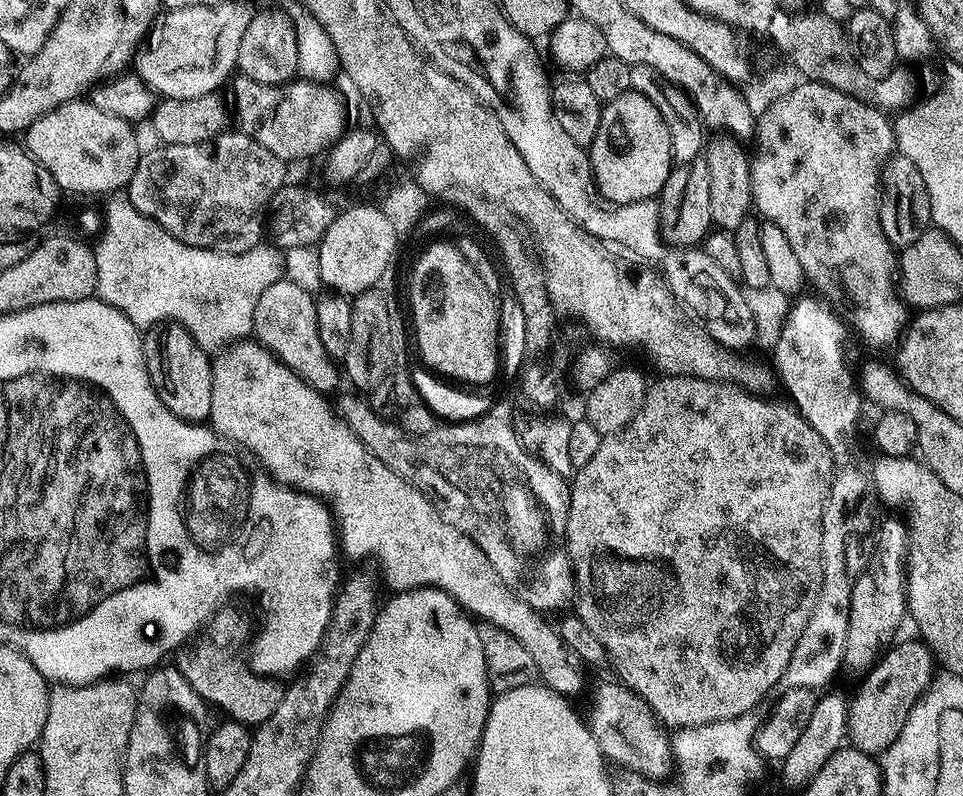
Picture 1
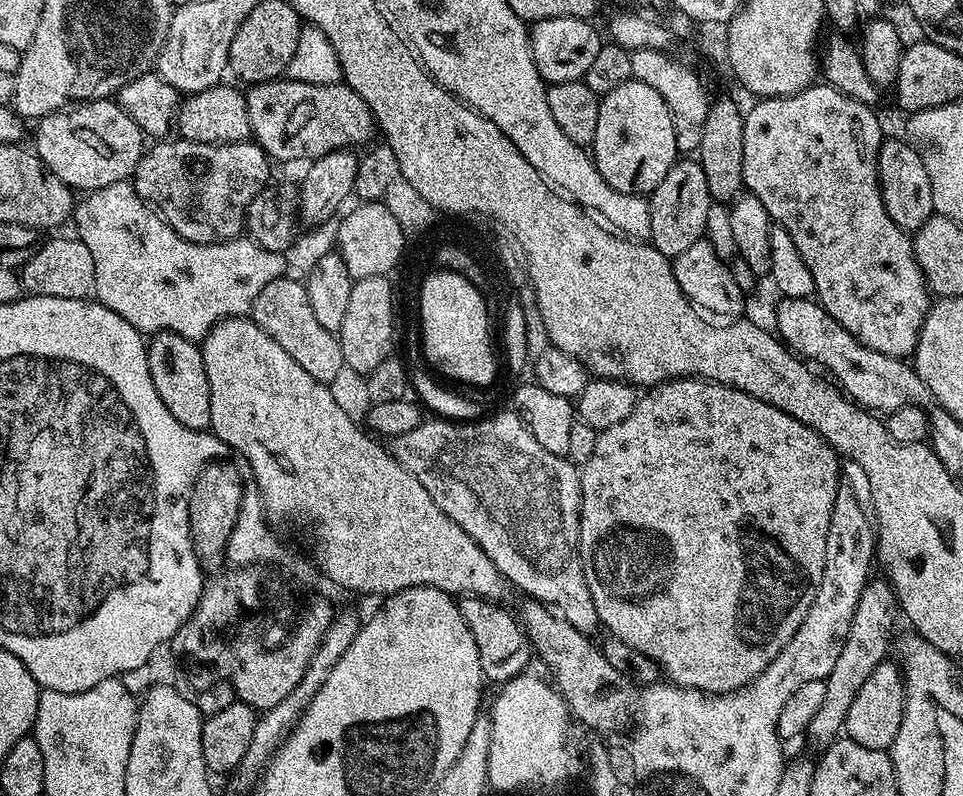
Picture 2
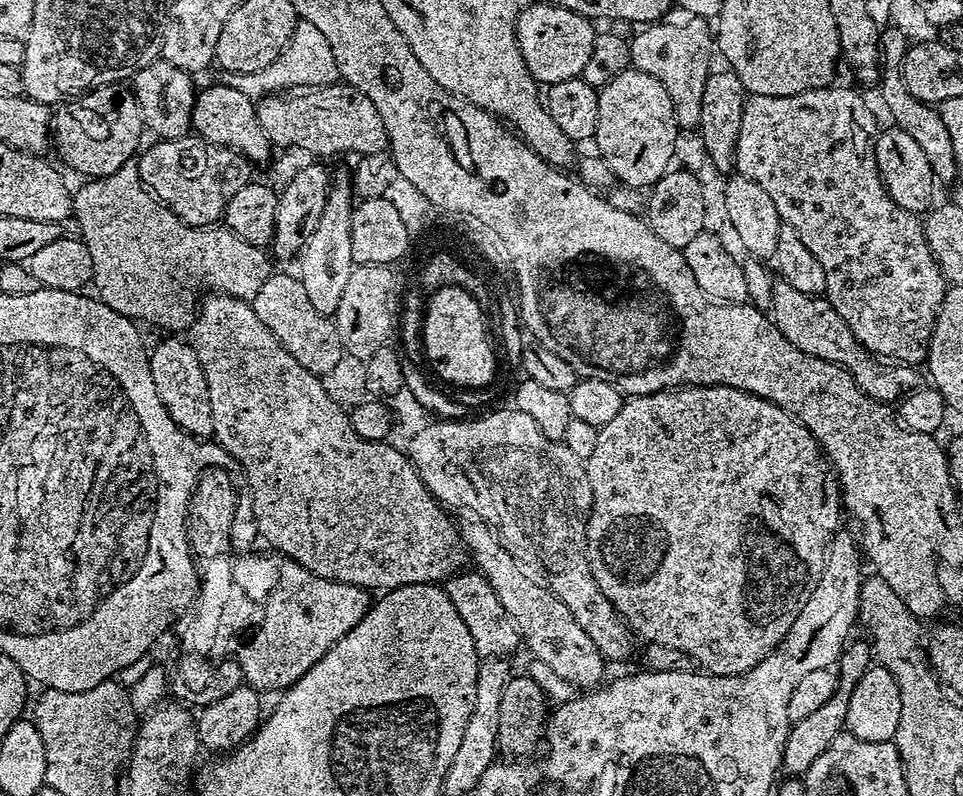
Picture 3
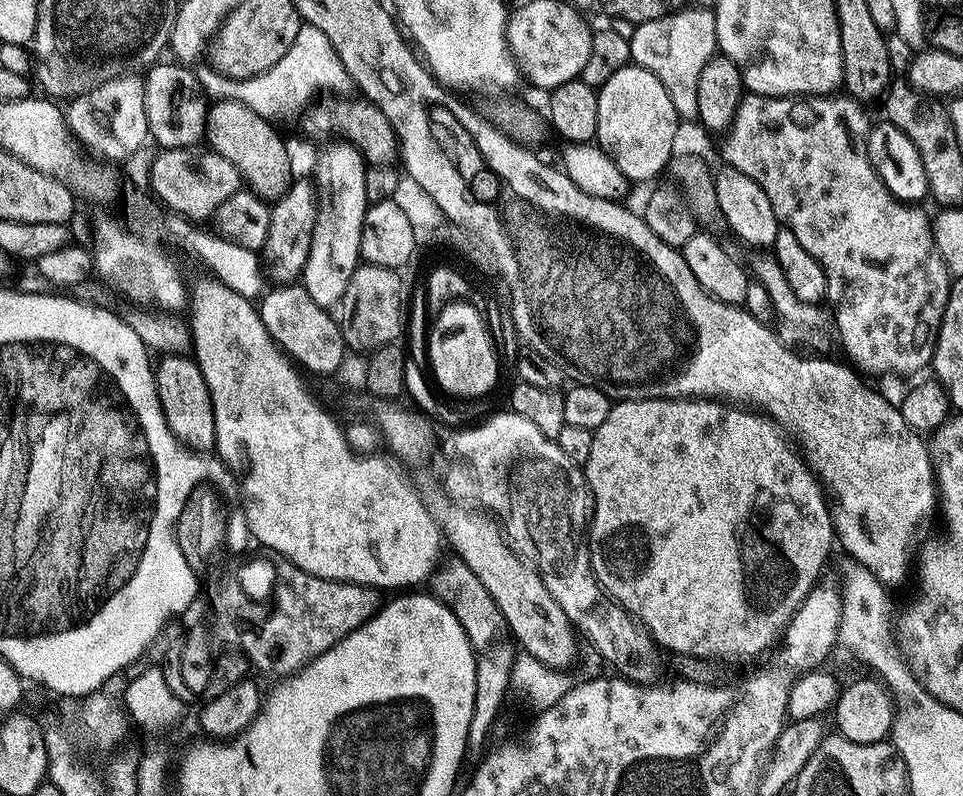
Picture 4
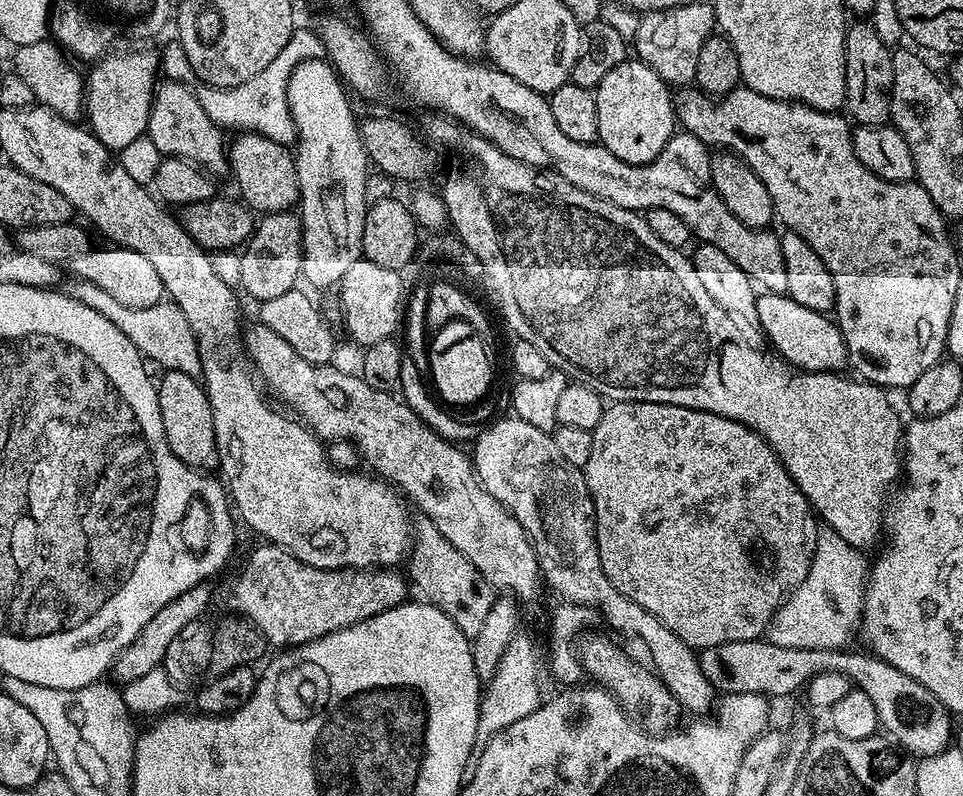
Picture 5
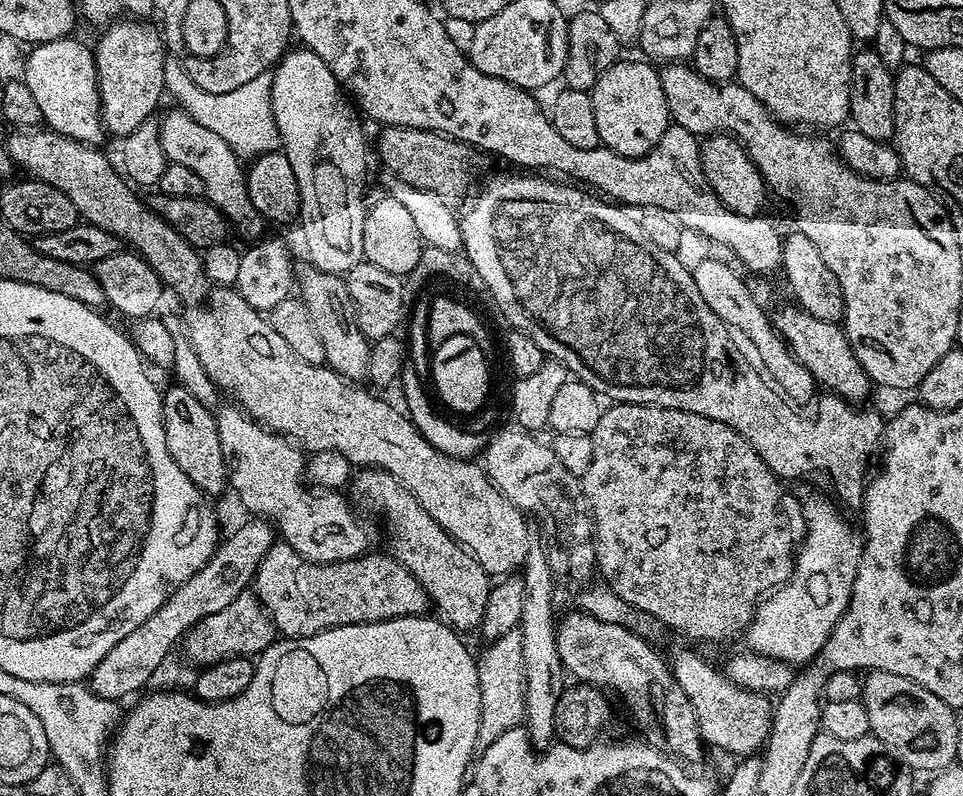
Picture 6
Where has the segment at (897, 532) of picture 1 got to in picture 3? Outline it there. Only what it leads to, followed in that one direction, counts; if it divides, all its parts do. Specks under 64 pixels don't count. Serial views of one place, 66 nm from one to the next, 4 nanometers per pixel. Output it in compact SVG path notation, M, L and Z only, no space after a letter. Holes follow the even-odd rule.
M849 643L841 652L834 694L830 694L829 701L818 710L814 710L814 714L809 714L808 717L802 718L802 722L789 727L782 753L782 768L784 772L788 771L789 777L803 777L804 772L810 770L810 766L814 766L818 754L825 752L834 742L834 738L838 738L845 731L846 706L849 705L850 694L854 694L854 686L858 686L858 678L862 678L862 674L866 674L866 670L873 660L871 647L867 643Z

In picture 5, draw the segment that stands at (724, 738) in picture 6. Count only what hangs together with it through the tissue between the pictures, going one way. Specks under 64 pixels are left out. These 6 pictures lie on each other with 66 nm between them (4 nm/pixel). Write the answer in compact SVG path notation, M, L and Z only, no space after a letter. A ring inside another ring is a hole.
M621 592L616 596L604 596L608 600L608 612L605 616L612 616L612 620L606 623L611 631L624 632L632 636L638 636L645 644L648 654L652 660L653 671L662 679L664 685L678 698L681 709L688 708L692 714L704 714L713 707L716 700L716 691L710 681L704 676L697 653L682 642L676 634L664 626L660 619L654 618L648 611L643 610L632 599L626 598ZM715 697L715 698L714 698Z

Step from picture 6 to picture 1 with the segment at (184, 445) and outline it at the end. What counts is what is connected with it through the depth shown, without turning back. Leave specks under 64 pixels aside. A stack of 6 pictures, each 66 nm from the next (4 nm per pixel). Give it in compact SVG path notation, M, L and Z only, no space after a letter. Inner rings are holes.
M165 322L143 337L144 364L150 374L152 389L158 398L180 420L199 424L210 417L210 390L212 389L212 360L203 352L194 338L180 324Z

